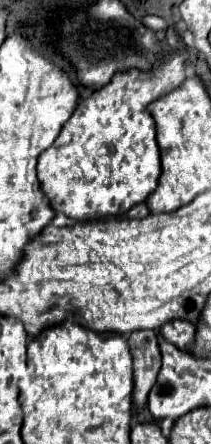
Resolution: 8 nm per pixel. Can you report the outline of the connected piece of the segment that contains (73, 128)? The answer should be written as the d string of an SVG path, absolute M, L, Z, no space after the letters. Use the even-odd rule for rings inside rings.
M172 49L172 57L162 61L154 71L116 73L106 87L94 91L84 103L78 105L72 117L64 123L54 145L50 145L38 159L40 189L56 213L64 213L72 221L94 221L104 217L120 217L130 207L146 201L146 197L156 189L160 177L160 149L156 147L156 129L146 107L186 79L184 67L186 53L182 49Z

